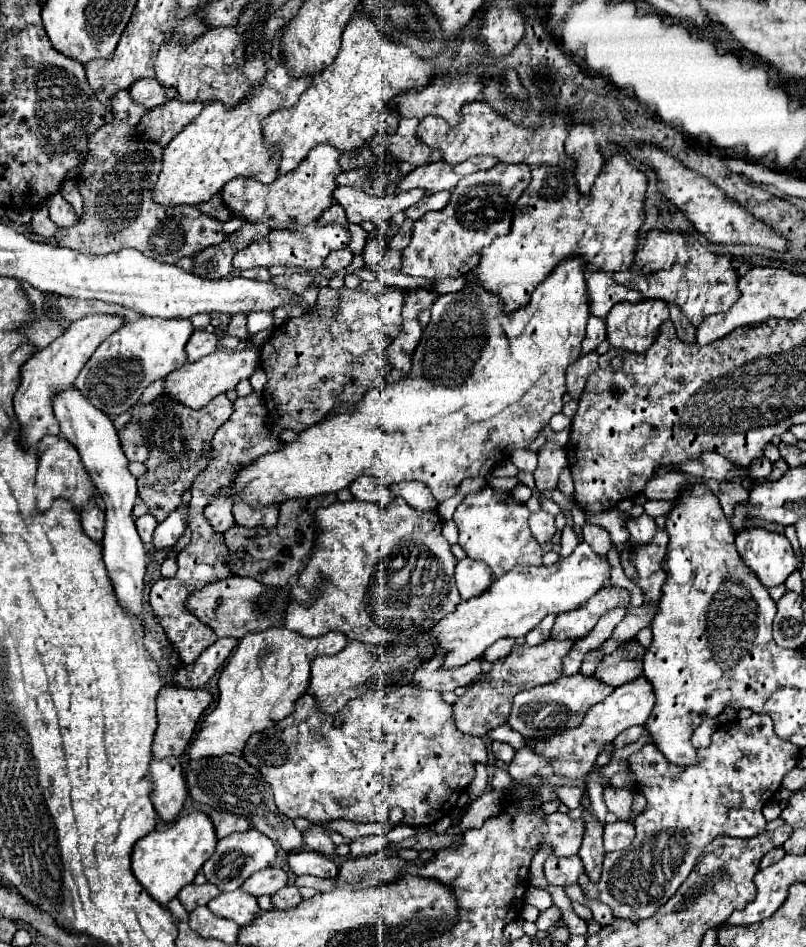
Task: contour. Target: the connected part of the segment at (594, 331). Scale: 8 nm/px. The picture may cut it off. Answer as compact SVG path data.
M590 316L588 326L586 326L586 338L582 342L582 352L588 354L592 350L596 350L602 342L606 340L606 324L602 318Z

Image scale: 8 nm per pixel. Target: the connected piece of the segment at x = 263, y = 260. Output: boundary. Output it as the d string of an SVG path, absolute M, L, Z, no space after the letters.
M310 222L306 226L296 226L296 228L286 228L286 230L272 230L266 238L262 238L260 242L254 242L250 246L246 246L244 250L234 254L234 268L246 270L246 268L254 268L254 266L296 266L302 270L318 270L322 268L326 256L332 250L340 250L340 248L348 248L350 244L350 232L346 228L342 228L340 224L320 224Z

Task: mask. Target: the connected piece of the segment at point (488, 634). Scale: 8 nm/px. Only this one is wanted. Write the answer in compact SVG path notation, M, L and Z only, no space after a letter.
M580 542L570 556L560 558L556 564L514 566L482 596L460 602L452 614L442 618L430 632L430 644L434 644L438 650L448 652L448 658L444 662L446 668L462 666L476 656L482 656L484 650L500 638L526 636L526 632L538 626L544 616L558 616L562 612L572 612L584 606L600 588L610 582L610 570L612 566L608 562L608 556L596 554L586 542Z

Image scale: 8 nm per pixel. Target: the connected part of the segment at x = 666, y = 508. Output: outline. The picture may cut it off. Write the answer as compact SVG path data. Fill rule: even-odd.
M664 500L664 502L646 502L646 514L648 516L652 516L652 518L658 518L658 516L662 516L662 514L666 514L666 512L670 512L670 506L672 506L672 500Z

